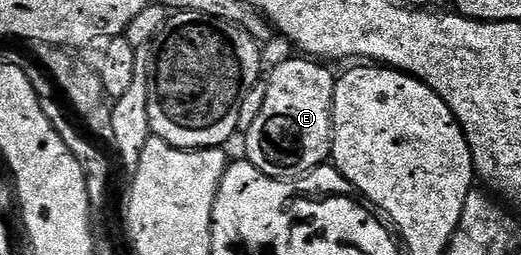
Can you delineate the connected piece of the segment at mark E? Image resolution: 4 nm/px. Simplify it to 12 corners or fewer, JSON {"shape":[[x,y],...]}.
{"shape":[[306,57],[266,79],[246,161],[294,180],[331,156],[336,75]]}

